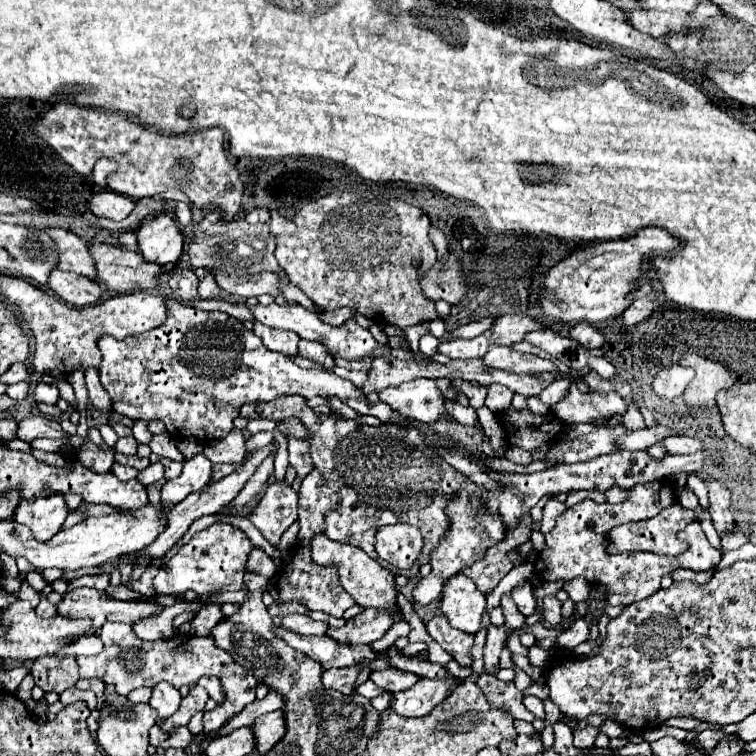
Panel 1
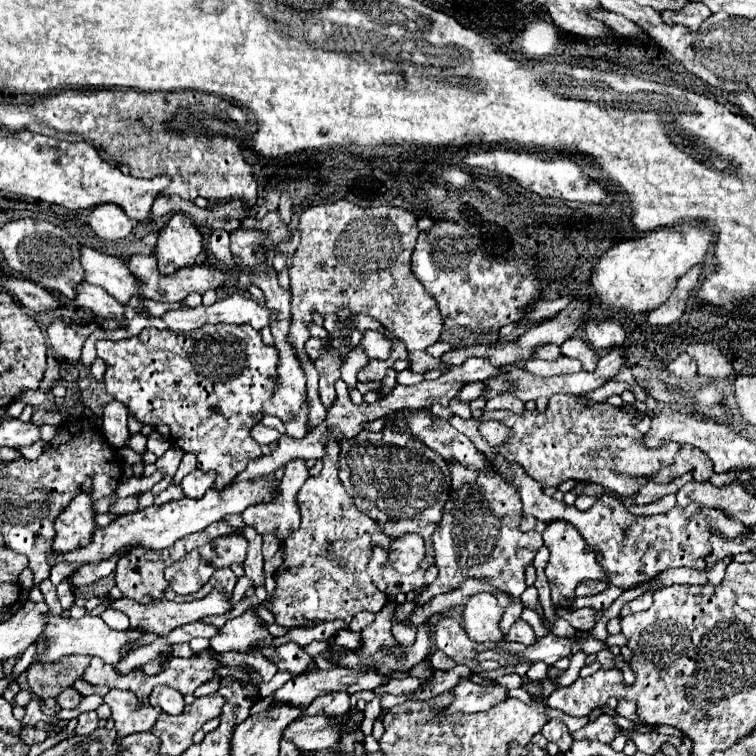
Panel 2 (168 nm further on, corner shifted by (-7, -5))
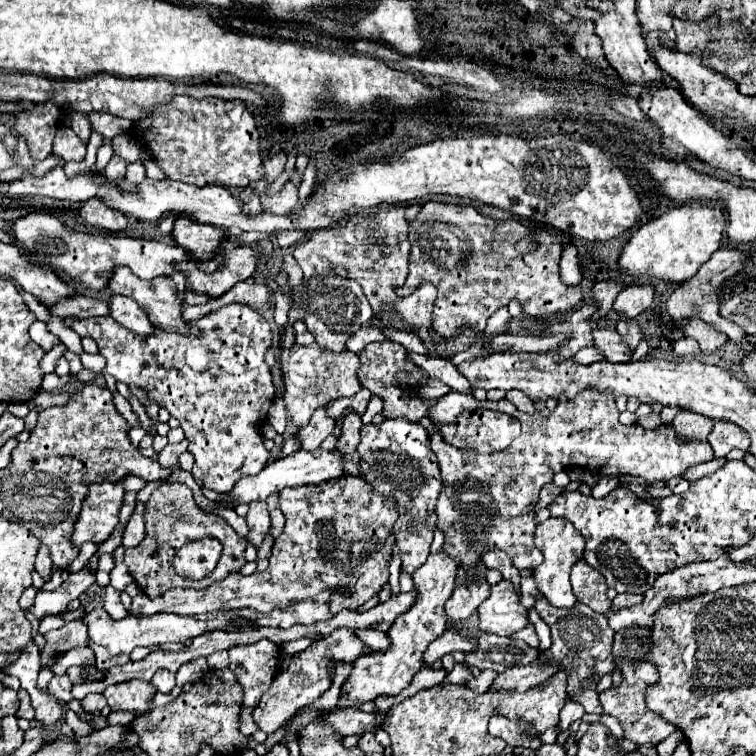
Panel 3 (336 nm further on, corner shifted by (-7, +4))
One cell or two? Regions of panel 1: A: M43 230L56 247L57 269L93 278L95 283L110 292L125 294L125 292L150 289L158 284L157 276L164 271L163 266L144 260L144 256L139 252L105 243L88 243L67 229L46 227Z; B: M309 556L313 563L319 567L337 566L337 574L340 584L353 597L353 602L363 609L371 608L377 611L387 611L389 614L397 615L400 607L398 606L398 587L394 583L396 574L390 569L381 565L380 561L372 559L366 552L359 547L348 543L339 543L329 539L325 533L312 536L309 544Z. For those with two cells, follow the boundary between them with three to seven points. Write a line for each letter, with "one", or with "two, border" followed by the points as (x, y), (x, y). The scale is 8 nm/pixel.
A: two, border (88, 243), (88, 253), (91, 256), (94, 267), (93, 277)
B: one

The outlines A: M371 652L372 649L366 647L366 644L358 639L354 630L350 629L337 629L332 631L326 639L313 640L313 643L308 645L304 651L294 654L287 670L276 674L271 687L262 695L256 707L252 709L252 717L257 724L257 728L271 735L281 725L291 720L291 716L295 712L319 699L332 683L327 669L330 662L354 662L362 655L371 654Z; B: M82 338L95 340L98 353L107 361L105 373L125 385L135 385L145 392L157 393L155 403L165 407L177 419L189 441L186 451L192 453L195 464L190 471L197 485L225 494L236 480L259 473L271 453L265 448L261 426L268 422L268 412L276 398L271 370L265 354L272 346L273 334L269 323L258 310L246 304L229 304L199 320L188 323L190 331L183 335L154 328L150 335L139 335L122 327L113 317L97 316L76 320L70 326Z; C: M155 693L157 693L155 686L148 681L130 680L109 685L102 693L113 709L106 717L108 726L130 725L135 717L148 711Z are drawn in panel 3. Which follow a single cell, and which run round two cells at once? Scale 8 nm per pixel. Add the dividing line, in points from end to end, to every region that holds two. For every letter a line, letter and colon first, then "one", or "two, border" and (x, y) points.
A: one
B: one
C: two, border (112, 711), (131, 710), (140, 715)

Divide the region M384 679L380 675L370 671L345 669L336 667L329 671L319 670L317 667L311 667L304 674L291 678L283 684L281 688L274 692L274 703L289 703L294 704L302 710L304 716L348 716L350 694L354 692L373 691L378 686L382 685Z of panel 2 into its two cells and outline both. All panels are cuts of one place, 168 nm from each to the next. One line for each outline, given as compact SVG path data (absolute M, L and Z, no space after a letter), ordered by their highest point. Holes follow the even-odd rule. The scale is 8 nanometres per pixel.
M311 667L304 674L291 678L274 692L274 703L294 704L302 711L318 696L330 692L373 691L382 685L384 679L370 671L336 667L329 671Z
M330 692L314 698L312 702L306 707L305 711L302 711L304 716L336 716L344 717L349 713L349 701L350 697L347 692Z

